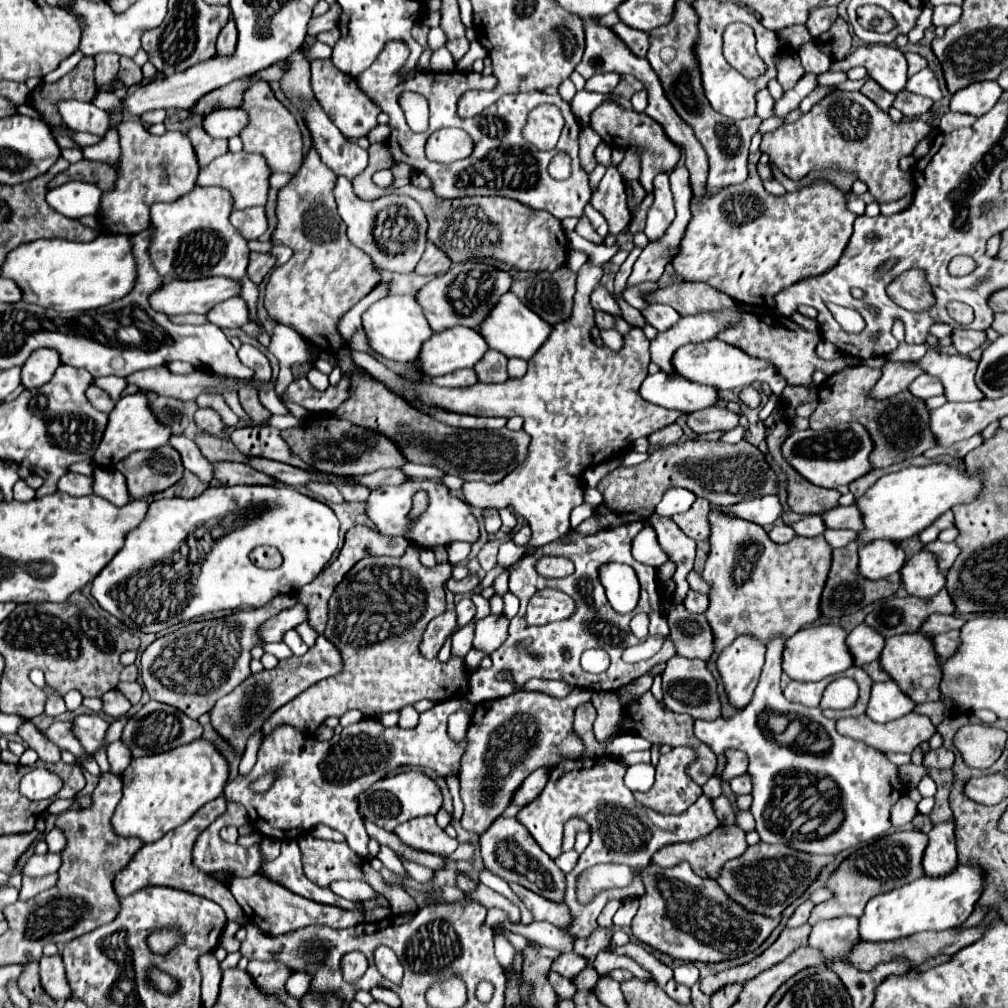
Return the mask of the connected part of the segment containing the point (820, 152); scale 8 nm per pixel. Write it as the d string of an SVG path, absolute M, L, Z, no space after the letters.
M832 91L826 95L820 103L816 103L806 115L802 115L794 123L784 123L776 131L766 133L760 143L760 151L770 155L770 161L790 179L802 179L810 171L820 169L840 169L854 173L856 179L864 181L868 187L868 193L878 201L896 201L910 191L914 191L914 179L910 173L902 171L898 167L898 161L906 155L912 155L916 145L932 133L932 125L928 127L922 119L902 119L900 123L894 123L886 111L882 111L874 101L864 97L860 91Z

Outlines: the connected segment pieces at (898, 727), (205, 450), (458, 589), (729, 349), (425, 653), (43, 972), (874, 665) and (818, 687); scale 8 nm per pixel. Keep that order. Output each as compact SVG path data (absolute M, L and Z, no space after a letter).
M908 713L908 715L904 715L896 721L890 721L890 723L874 723L866 715L850 717L850 719L838 719L836 729L844 737L864 741L866 745L870 745L878 751L894 751L894 753L912 753L920 743L930 741L930 737L936 733L936 727L932 725L932 721L926 715L920 715L920 713Z
M198 433L194 437L194 443L198 445L198 449L202 451L202 455L208 461L240 461L246 463L246 455L242 455L232 441L222 441L218 437L206 435L206 433Z
M470 575L470 577L466 577L466 579L460 579L460 581L456 581L456 579L448 579L448 589L452 591L452 593L460 593L460 595L470 595L478 585L480 585L480 577L478 575Z
M706 341L706 343L698 343L698 345L684 345L674 353L674 369L678 375L696 381L696 383L704 383L704 385L712 385L718 389L734 389L734 387L748 387L754 381L760 383L768 383L774 395L782 395L784 387L788 385L786 379L778 373L778 369L774 365L770 365L770 361L762 361L756 357L750 357L748 353L744 353L742 349L728 345L724 341Z
M444 611L442 615L434 617L424 635L422 635L422 645L420 645L420 653L426 659L434 659L438 655L438 651L442 649L442 645L446 643L446 639L456 633L460 629L458 621L456 621L456 611Z
M54 955L54 957L42 957L40 961L40 979L42 979L42 987L46 989L46 993L62 1003L72 995L72 989L66 981L64 975L64 965L62 965L62 957Z
M876 659L876 661L872 661L872 663L862 665L862 669L872 677L872 681L888 681L888 679L890 679L890 675L888 675L886 671L882 671L882 667L880 667L880 661L878 661L878 659Z
M836 677L822 679L818 683L808 683L808 681L790 681L788 687L784 689L784 697L794 703L802 703L806 707L818 707L822 693L828 683L832 683Z

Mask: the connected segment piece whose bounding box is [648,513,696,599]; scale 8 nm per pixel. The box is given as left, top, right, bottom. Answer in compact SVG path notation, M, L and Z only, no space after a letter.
M654 513L654 517L648 519L656 533L658 533L658 541L662 545L662 549L672 557L672 561L678 565L672 581L676 583L676 593L680 593L680 599L684 599L684 595L688 593L688 573L692 571L692 563L694 563L694 551L696 551L696 543L686 537L678 525L668 519L668 517L662 517L658 513Z

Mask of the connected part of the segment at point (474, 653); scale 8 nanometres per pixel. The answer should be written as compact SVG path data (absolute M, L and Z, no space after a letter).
M472 648L468 654L466 655L465 662L467 665L468 670L475 671L479 668L480 661L484 659L484 657L487 657L485 653L482 653L481 651L478 651L474 648Z

